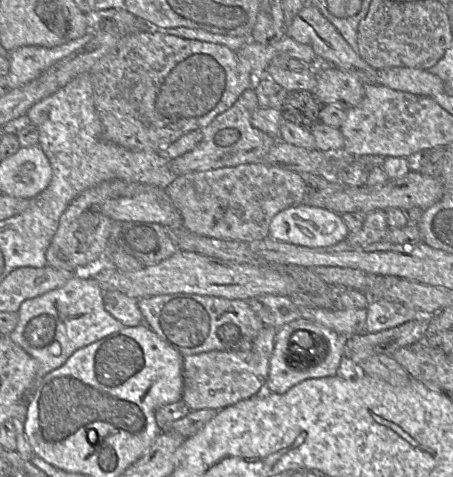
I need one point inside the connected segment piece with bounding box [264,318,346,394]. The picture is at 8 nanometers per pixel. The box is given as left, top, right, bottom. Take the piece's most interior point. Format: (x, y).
(323, 359)

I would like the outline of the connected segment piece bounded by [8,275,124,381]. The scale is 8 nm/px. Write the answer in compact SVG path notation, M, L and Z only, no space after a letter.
M74 276L63 286L39 297L24 301L18 312L18 323L8 337L38 363L37 380L50 371L62 366L78 349L101 340L124 328L104 307L104 292L94 278Z

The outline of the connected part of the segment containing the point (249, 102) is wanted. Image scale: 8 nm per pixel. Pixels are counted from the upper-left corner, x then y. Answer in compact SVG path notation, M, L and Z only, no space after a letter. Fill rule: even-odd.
M253 87L244 91L227 111L219 114L206 128L202 129L203 138L191 152L170 160L170 169L177 176L191 172L203 172L244 164L263 163L265 156L277 140L258 130L251 124L251 114L259 108Z

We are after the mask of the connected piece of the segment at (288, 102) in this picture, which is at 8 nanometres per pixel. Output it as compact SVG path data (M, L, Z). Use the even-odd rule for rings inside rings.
M309 91L288 92L280 109L282 117L300 127L310 130L320 122L322 104Z

